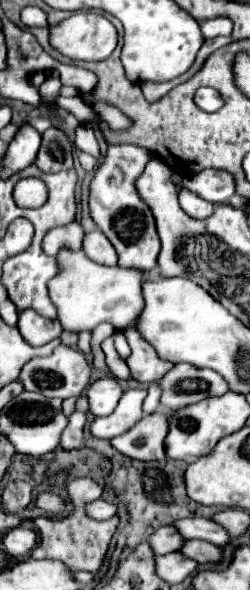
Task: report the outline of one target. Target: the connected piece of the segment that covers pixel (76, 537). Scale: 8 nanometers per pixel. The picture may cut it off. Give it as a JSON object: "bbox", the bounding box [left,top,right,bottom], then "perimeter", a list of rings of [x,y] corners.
{"bbox":[32,512,118,572],"perimeter":[[[73,512],[68,518],[34,518],[34,524],[40,530],[40,546],[32,550],[32,558],[54,558],[62,560],[72,572],[88,570],[98,572],[104,564],[106,552],[110,548],[110,540],[118,528],[118,516],[110,518],[108,524],[100,524],[98,520],[86,516],[84,512]]]}

